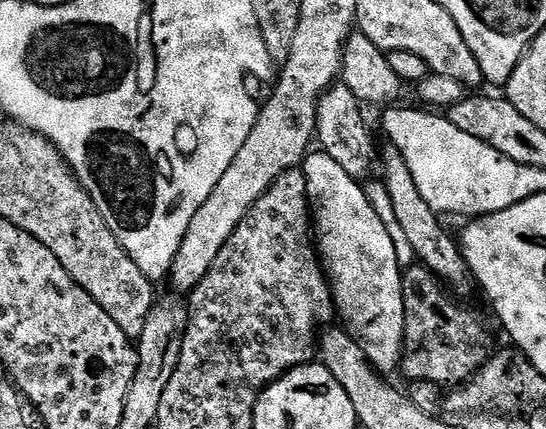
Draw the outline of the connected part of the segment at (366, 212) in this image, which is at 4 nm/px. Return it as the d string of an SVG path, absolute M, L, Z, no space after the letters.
M313 150L303 161L303 171L307 178L307 194L311 209L311 228L315 233L315 247L325 269L329 287L333 290L336 315L345 331L352 334L355 342L363 346L363 354L382 374L396 373L401 362L401 351L405 345L405 311L403 310L403 290L401 278L403 270L396 262L394 245L383 222L372 209L365 188L335 158L326 152Z

